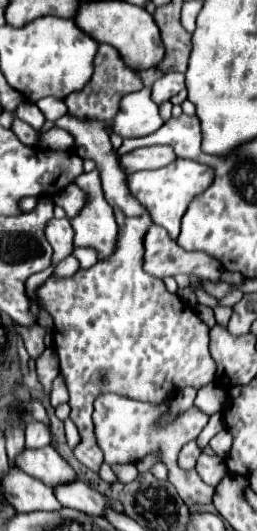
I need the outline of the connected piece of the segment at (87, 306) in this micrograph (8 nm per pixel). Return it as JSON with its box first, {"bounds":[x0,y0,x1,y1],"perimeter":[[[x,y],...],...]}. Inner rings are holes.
{"bounds":[37,114,215,472],"perimeter":[[[71,114],[61,116],[55,126],[69,130],[75,138],[75,152],[81,158],[93,158],[97,162],[97,168],[101,170],[101,182],[105,190],[107,202],[115,210],[119,236],[117,236],[117,250],[109,256],[99,260],[89,270],[79,270],[73,278],[49,278],[39,290],[37,296],[49,310],[49,314],[55,320],[55,334],[53,334],[53,346],[59,356],[59,372],[65,376],[67,388],[69,388],[69,406],[71,406],[71,420],[75,422],[81,442],[73,448],[75,458],[87,466],[93,472],[99,472],[103,464],[103,454],[97,446],[97,436],[93,434],[93,402],[95,396],[101,392],[117,392],[117,394],[129,394],[129,398],[151,402],[151,404],[165,404],[167,398],[181,388],[193,386],[201,388],[207,382],[215,378],[213,358],[209,354],[209,326],[193,312],[189,304],[185,304],[177,294],[171,294],[163,280],[153,278],[151,274],[145,274],[143,270],[143,248],[141,238],[145,236],[147,228],[151,226],[151,218],[147,210],[129,194],[125,184],[125,172],[119,168],[117,154],[111,148],[109,142],[109,124],[107,122],[93,122],[93,120],[81,120],[73,118]]]}

